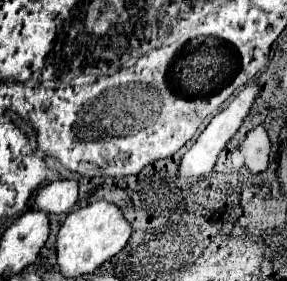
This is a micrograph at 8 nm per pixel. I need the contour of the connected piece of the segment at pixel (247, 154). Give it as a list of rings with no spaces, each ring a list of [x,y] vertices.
[[[264,126],[252,128],[242,144],[238,146],[240,154],[246,160],[246,166],[250,172],[262,172],[268,166],[268,154],[270,154],[270,140],[264,130]]]

